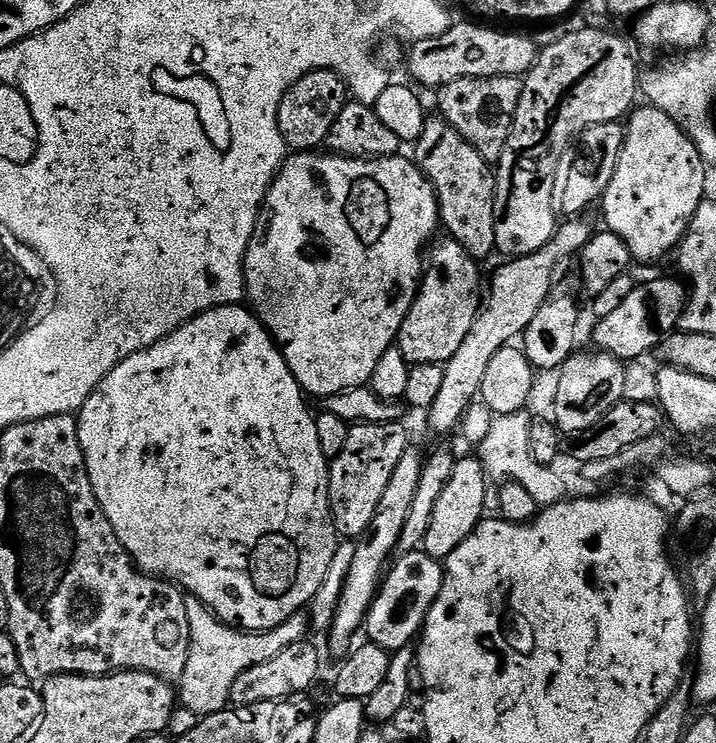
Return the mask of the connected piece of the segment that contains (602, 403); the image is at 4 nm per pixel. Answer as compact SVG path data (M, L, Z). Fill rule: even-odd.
M577 350L558 369L556 380L556 401L552 404L551 415L561 433L579 434L588 432L619 400L624 399L626 390L625 361L608 352Z

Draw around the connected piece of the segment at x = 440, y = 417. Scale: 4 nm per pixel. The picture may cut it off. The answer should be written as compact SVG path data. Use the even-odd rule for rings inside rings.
M568 218L557 227L546 247L540 248L534 254L513 256L503 261L504 265L492 276L492 289L489 292L487 289L480 313L476 315L474 326L470 326L470 334L466 334L466 339L462 341L462 347L454 353L454 358L443 365L442 391L426 412L429 426L438 435L444 436L461 425L468 407L478 400L482 378L486 378L486 369L489 368L494 354L523 337L526 326L530 326L534 314L538 314L542 302L546 302L546 294L550 294L550 290L556 285L556 271L559 270L560 263L579 254L593 235L594 228L584 218Z

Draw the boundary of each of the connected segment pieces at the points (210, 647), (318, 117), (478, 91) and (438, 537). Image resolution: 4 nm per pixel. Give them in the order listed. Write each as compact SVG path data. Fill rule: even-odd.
M195 598L186 599L186 614L190 621L190 654L187 655L186 670L183 672L181 685L194 688L194 694L183 699L183 707L194 710L199 717L218 713L231 701L234 679L250 666L261 665L287 646L307 637L310 630L309 615L305 611L296 612L286 622L266 632L245 632L222 623Z
M331 68L311 72L298 82L294 82L294 86L290 86L290 90L282 98L280 109L278 110L278 126L280 127L280 133L284 136L285 144L288 145L289 149L296 152L311 152L319 149L319 144L323 145L327 141L330 134L330 126L334 126L334 118L338 118L338 114L342 114L344 105L349 103L349 100L348 85Z
M495 76L494 78L458 78L449 84L443 84L435 93L439 115L444 117L452 129L482 158L495 166L506 150L506 142L512 133L512 119L524 89L524 81L519 76Z
M471 454L465 460L457 459L454 474L450 474L450 482L446 482L446 490L442 490L434 506L434 518L430 518L430 530L426 530L422 551L443 562L451 552L458 550L458 546L462 546L462 542L466 542L466 538L470 538L473 530L485 519L484 503L488 500L488 486L490 479L479 458Z

